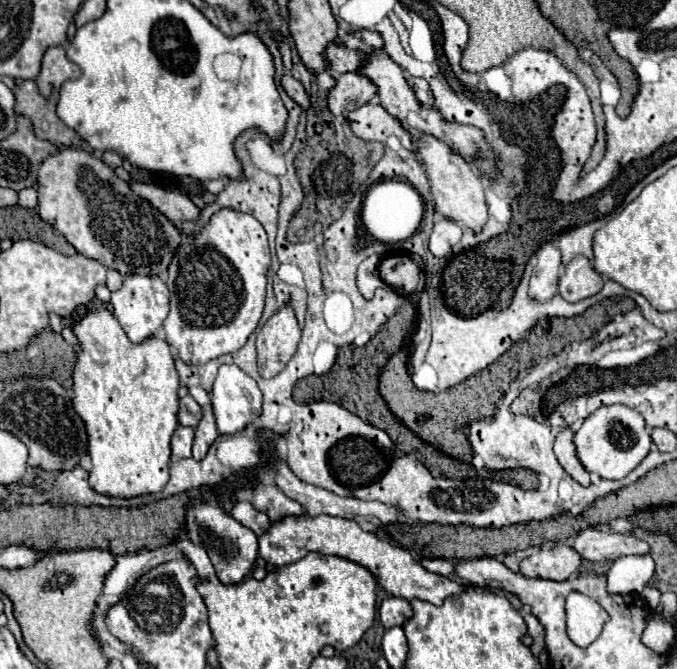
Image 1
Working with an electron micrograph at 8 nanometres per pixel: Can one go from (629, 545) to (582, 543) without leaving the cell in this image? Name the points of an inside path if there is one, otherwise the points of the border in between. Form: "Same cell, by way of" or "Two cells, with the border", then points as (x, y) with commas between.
Same cell, by way of (624, 549)

